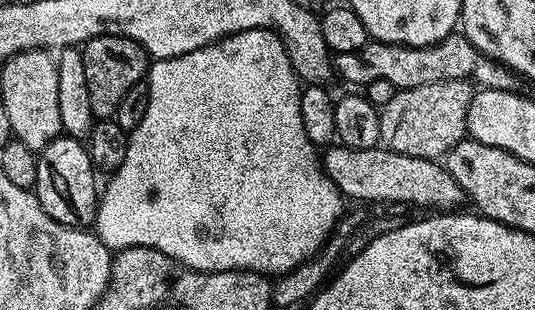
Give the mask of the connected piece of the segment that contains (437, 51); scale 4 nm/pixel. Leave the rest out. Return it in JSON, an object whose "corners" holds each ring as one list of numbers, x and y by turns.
{"corners":[[454,34,443,38,439,42,435,42,431,46,423,46,416,48,415,46,403,46,402,44,378,44,370,42,364,44,359,50,351,50,350,52,339,52,335,56,335,72,338,77,342,76,349,84,358,84,364,86,371,82,379,82,386,80,391,82,394,89,414,88,415,86,423,86,431,82,447,82,448,80,468,80,472,82,478,89,494,88,495,90,514,91,519,84,518,77,509,68,492,60,490,56,484,56,475,46,471,46,469,39,463,34]]}

